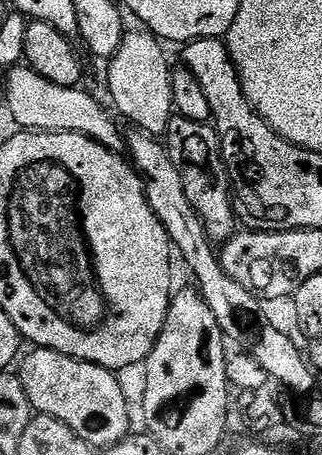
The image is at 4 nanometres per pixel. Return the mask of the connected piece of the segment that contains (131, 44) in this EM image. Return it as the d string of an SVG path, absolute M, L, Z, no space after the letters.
M145 29L137 30L127 30L120 49L108 60L107 67L110 68L106 71L106 83L110 86L110 99L115 107L113 110L123 120L126 118L130 125L139 131L145 131L147 135L162 137L165 136L166 126L176 114L172 101L174 71L166 56L167 48L158 36Z

